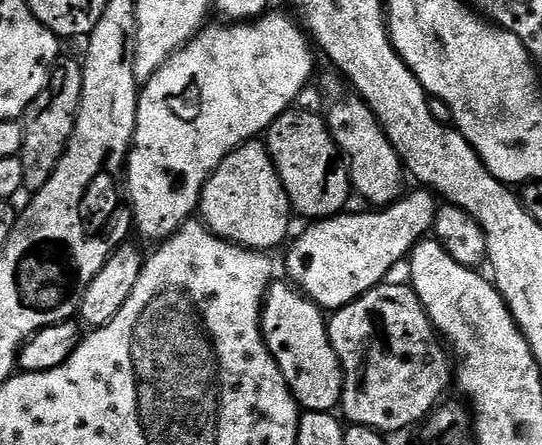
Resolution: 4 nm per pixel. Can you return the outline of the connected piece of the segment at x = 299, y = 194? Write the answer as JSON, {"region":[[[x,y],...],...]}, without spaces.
{"region":[[[289,110],[269,126],[266,133],[266,147],[272,156],[274,166],[280,175],[282,186],[288,195],[288,201],[293,209],[304,216],[309,216],[309,221],[327,220],[330,216],[341,215],[348,204],[348,196],[352,192],[352,182],[348,179],[348,166],[340,151],[336,149],[336,143],[330,133],[328,125],[315,112],[303,110]]]}

